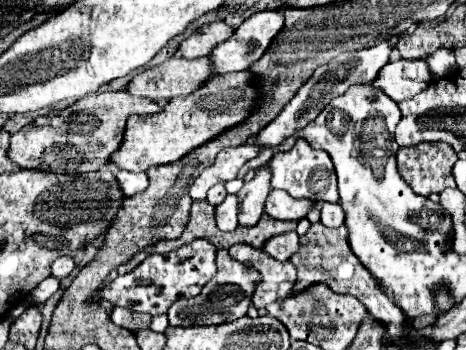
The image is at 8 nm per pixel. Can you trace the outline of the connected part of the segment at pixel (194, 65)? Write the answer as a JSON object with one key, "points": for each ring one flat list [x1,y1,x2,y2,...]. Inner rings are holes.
{"points":[[172,56,160,66,146,68,144,72,136,74,128,82,126,92,130,96,144,96,164,104,170,98,186,96,188,92,196,90,204,80,208,80,208,76,212,76,208,58,184,60]]}

